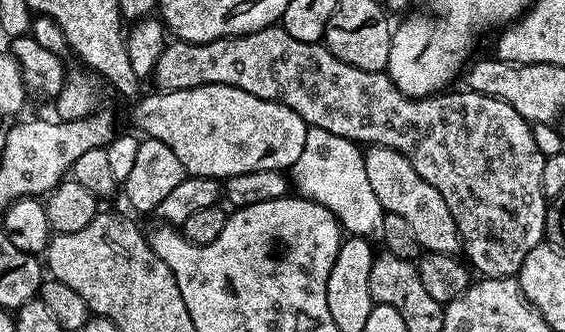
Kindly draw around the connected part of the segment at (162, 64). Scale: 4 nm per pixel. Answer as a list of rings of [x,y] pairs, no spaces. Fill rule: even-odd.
[[[282,25],[263,27],[260,31],[249,32],[248,35],[233,35],[230,39],[214,39],[208,43],[168,42],[167,46],[163,48],[161,57],[157,57],[153,82],[156,83],[159,91],[184,91],[201,85],[233,85],[237,89],[245,89],[245,93],[253,93],[253,97],[261,97],[265,101],[273,101],[293,109],[306,121],[308,127],[320,127],[329,133],[337,133],[337,137],[351,139],[360,145],[397,149],[409,160],[413,169],[417,169],[417,173],[421,173],[421,177],[425,181],[429,181],[429,185],[433,185],[433,189],[437,189],[437,193],[441,193],[441,197],[445,197],[445,205],[449,205],[449,213],[453,213],[453,221],[457,221],[462,254],[476,272],[480,271],[478,273],[480,276],[489,279],[509,279],[518,276],[525,257],[529,257],[529,252],[537,249],[544,242],[547,234],[547,208],[549,206],[549,201],[541,189],[541,169],[545,169],[545,156],[541,153],[541,149],[537,149],[537,141],[533,141],[532,124],[523,119],[521,113],[517,113],[517,109],[513,109],[513,105],[509,105],[497,97],[482,95],[466,89],[460,89],[460,91],[451,89],[446,93],[427,95],[424,99],[410,99],[405,93],[401,93],[401,89],[397,89],[397,85],[393,85],[393,81],[386,71],[357,69],[338,59],[322,42],[306,43],[297,41],[297,37],[289,37],[289,33],[285,33]]]

